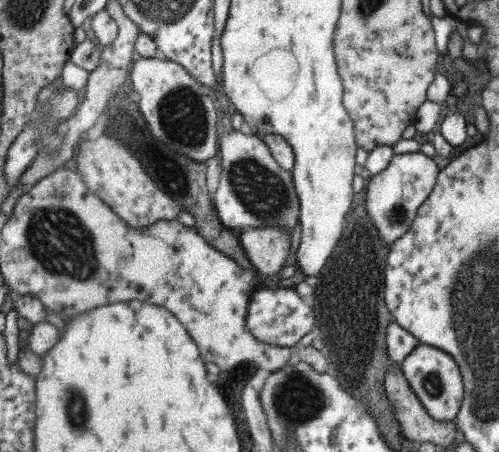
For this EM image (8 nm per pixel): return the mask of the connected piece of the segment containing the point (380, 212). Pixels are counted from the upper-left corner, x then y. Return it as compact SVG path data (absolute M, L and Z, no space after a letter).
M421 151L406 152L395 154L389 167L371 178L366 192L366 212L385 243L393 245L411 229L419 209L436 189L441 170L431 156Z

